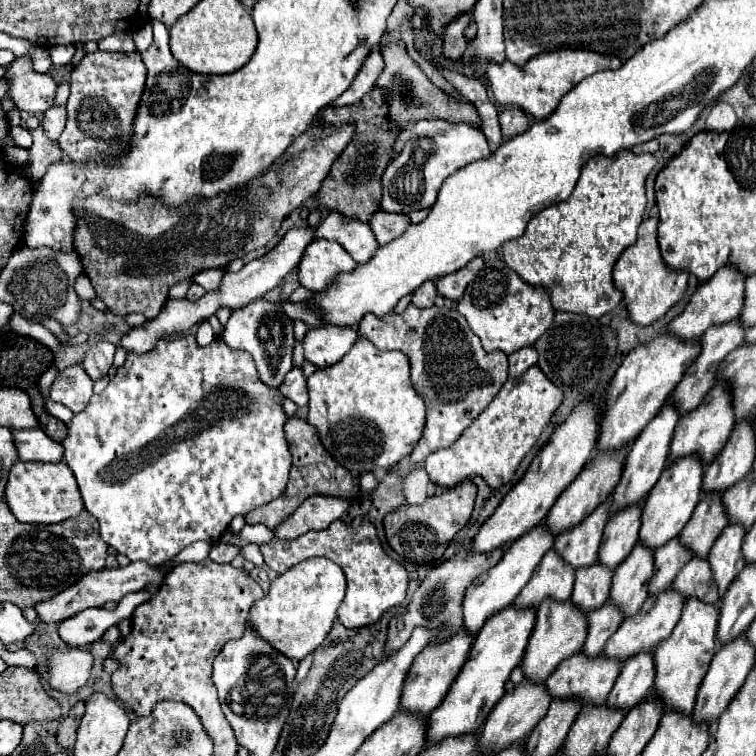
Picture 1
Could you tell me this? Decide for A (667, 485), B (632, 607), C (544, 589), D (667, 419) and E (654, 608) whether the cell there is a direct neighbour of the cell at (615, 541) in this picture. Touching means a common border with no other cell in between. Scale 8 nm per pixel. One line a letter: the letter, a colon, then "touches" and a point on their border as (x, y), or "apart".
A: touches (639, 521)
B: touches (628, 555)
C: apart
D: touches (625, 507)
E: apart

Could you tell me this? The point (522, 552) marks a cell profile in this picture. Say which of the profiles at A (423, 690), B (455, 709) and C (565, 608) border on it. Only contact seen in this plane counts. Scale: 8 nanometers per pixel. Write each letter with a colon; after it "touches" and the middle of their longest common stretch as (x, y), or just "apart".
A: touches (467, 631)
B: touches (491, 616)
C: apart

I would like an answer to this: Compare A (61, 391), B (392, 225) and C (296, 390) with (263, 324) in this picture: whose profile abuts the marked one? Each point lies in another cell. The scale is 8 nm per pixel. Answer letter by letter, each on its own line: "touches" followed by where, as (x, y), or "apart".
A: apart
B: apart
C: touches (284, 377)

